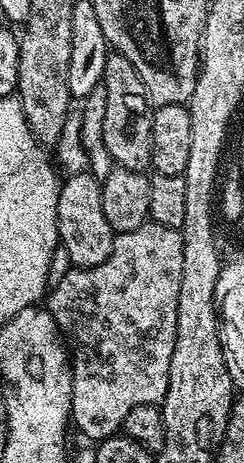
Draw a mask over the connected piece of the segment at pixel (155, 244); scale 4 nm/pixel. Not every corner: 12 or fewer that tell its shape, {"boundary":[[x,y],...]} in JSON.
{"boundary":[[151,220],[46,309],[93,443],[163,403],[184,235]]}

